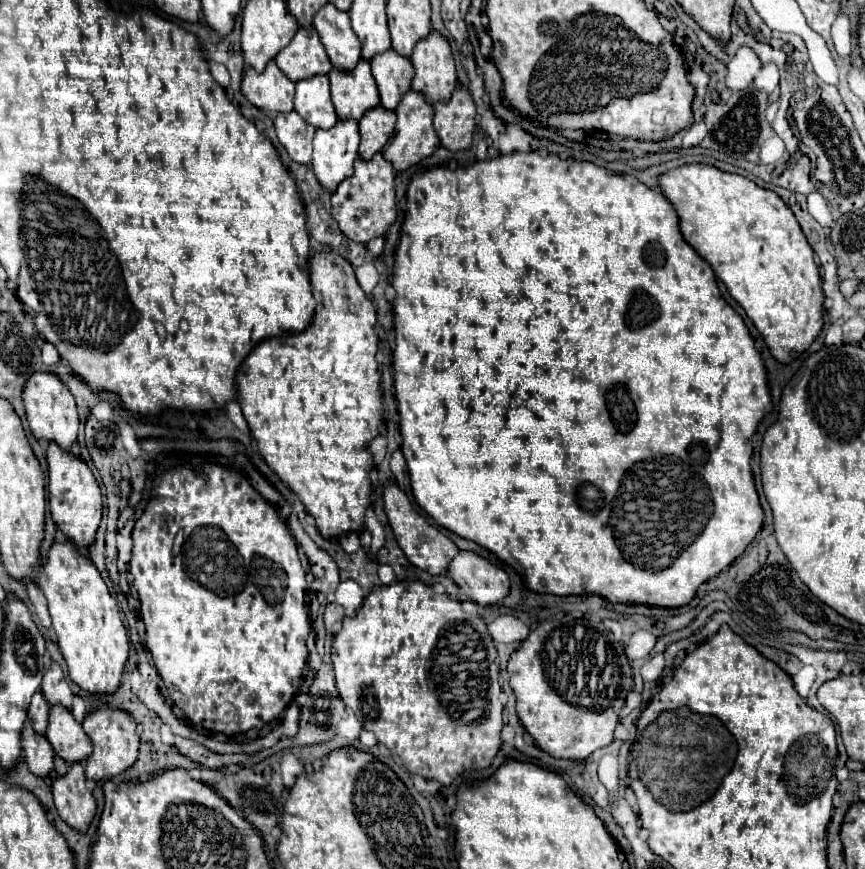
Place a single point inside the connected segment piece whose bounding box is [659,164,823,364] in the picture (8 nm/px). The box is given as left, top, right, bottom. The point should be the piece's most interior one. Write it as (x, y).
(748, 234)

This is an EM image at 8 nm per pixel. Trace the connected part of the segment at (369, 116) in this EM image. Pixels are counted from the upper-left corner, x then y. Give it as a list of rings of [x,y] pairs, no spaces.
[[[381,104],[363,114],[363,118],[359,120],[359,132],[361,132],[359,156],[361,158],[373,158],[373,154],[385,146],[385,142],[393,134],[395,120],[397,120],[395,112],[385,110]]]

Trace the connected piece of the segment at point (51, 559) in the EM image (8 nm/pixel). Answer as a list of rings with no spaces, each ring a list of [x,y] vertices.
[[[71,540],[53,542],[47,562],[37,570],[37,584],[47,596],[49,614],[57,632],[61,654],[67,662],[69,678],[83,690],[95,694],[115,692],[127,662],[129,638],[121,622],[117,602],[111,598],[95,564],[81,554]]]

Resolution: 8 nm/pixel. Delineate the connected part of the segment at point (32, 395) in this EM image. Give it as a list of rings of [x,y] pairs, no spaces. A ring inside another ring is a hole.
[[[53,372],[31,374],[23,386],[23,404],[35,438],[57,442],[63,450],[71,448],[73,440],[77,440],[77,428],[79,428],[77,406],[73,402],[73,394],[69,394],[67,386],[57,378],[57,374]]]

